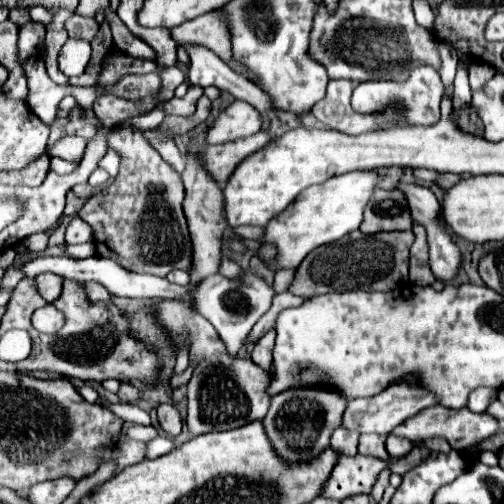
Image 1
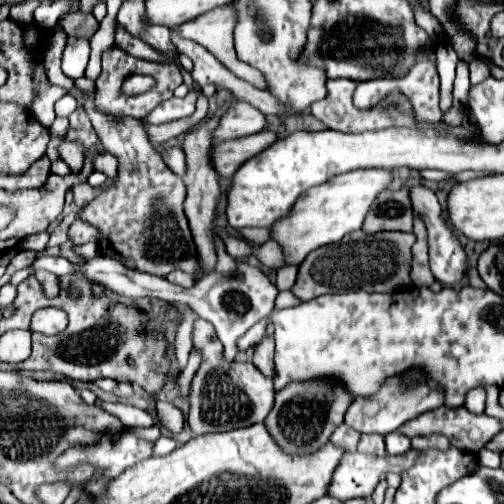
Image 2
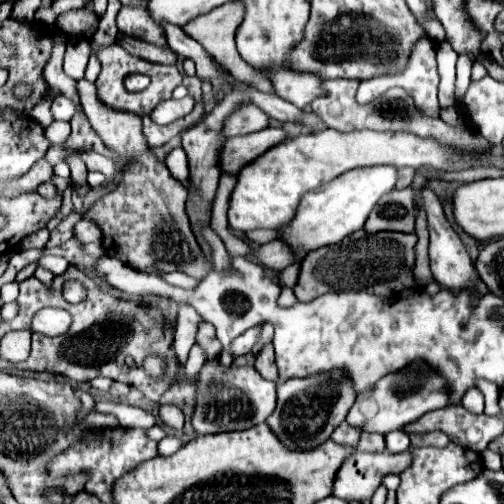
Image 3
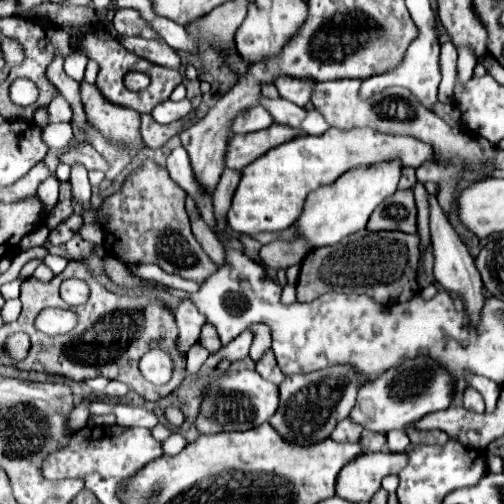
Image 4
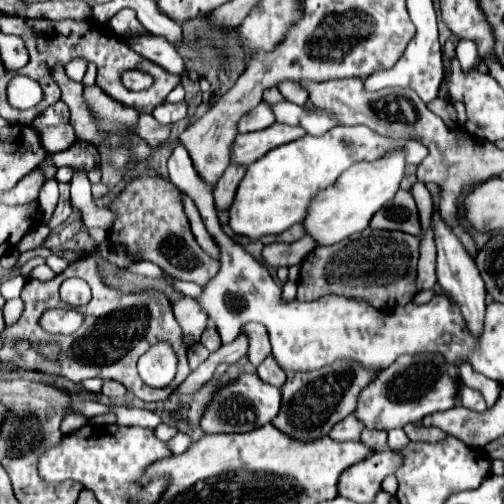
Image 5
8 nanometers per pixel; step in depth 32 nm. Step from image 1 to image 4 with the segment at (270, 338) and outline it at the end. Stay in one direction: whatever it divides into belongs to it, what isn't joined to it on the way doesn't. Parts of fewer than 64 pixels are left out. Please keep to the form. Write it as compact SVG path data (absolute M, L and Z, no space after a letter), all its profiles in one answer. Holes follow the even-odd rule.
M268 350L266 354L264 354L264 358L256 364L256 372L264 378L264 380L268 380L268 382L272 382L272 384L282 384L284 382L284 374L280 372L280 368L278 368L278 364L276 364L276 360L274 360L274 356L272 356L272 350Z

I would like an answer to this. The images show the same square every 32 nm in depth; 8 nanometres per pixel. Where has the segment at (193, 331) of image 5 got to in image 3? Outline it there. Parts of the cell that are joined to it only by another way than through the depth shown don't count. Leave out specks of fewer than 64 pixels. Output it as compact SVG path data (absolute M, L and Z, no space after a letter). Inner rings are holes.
M182 304L178 308L178 316L176 316L176 338L174 338L174 350L178 354L178 358L182 360L182 364L188 358L190 348L196 342L196 332L198 326L202 322L202 316L198 312L194 312L194 308L190 304Z

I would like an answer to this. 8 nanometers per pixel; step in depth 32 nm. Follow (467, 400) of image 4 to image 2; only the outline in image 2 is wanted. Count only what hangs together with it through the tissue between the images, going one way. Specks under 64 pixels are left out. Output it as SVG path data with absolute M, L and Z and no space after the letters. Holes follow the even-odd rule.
M474 388L472 392L468 392L466 400L464 400L464 408L476 414L484 412L484 402L486 402L486 392L482 388Z

